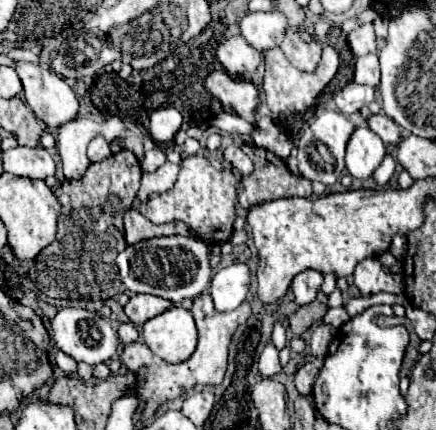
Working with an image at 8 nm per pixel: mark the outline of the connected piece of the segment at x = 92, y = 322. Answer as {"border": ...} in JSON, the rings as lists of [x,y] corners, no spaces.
{"border":[[[61,308],[55,320],[51,322],[51,328],[53,328],[53,340],[61,352],[65,352],[77,362],[87,362],[91,366],[99,362],[109,362],[119,346],[119,336],[109,324],[109,320],[83,308]]]}

